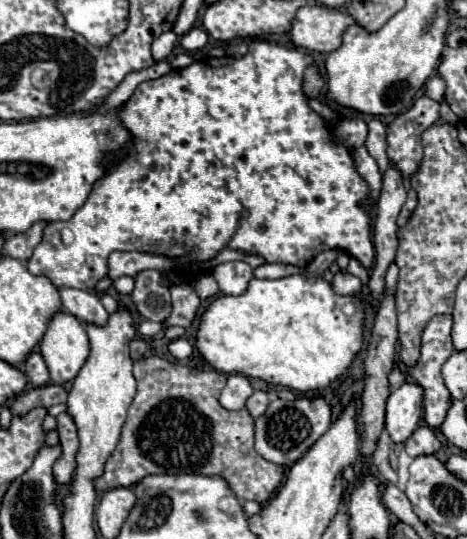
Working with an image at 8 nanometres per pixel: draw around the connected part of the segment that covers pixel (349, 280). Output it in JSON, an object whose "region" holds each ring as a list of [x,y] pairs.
{"region":[[[338,272],[338,274],[334,276],[334,290],[336,290],[338,294],[356,294],[356,292],[360,292],[360,288],[362,288],[362,282],[360,282],[360,278],[354,276],[354,274]]]}

